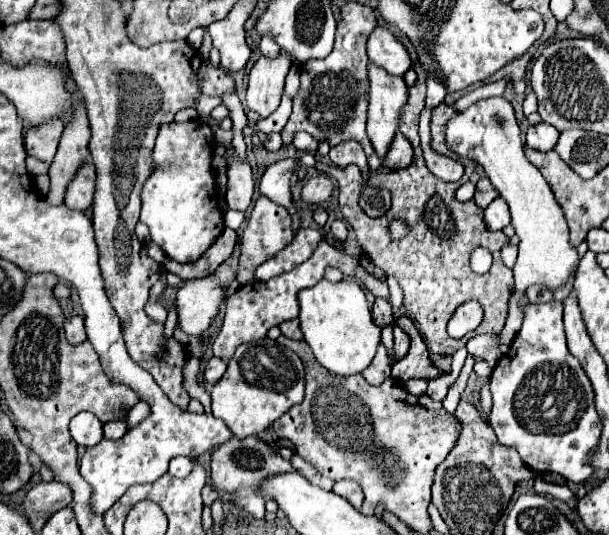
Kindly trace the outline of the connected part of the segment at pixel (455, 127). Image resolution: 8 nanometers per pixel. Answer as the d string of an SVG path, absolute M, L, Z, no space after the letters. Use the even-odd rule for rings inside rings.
M502 96L486 98L458 112L446 124L446 146L458 156L478 162L510 206L512 226L520 236L520 252L514 266L515 289L525 291L532 284L542 284L550 290L562 286L570 278L572 266L578 262L578 252L568 242L566 218L556 204L550 186L540 170L524 156L524 144L520 140L512 104Z

